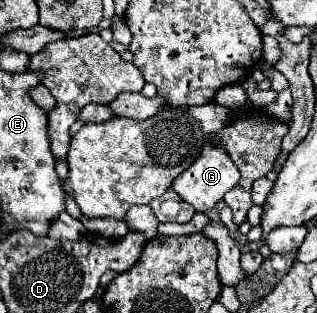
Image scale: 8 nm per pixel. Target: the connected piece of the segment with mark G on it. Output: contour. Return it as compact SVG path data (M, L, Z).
M207 141L205 149L199 153L197 161L193 161L193 165L185 173L181 173L173 181L171 187L183 201L191 203L197 213L205 213L205 211L213 209L223 199L223 195L239 183L239 177L241 177L239 169L233 165L231 157L223 149L219 149L219 147L215 147L213 143Z

